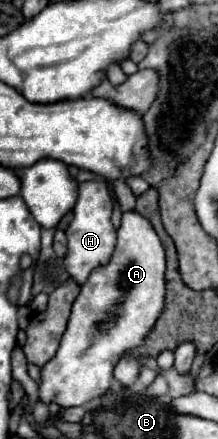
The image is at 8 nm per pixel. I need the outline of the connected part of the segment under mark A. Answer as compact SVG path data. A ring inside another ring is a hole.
M138 211L122 213L118 243L110 261L106 265L96 267L82 285L82 291L72 305L72 315L68 321L68 329L60 341L60 349L56 357L42 367L40 399L44 403L56 401L60 407L86 405L88 401L104 395L110 389L112 371L120 361L120 357L132 353L144 343L146 335L152 331L154 323L164 311L164 297L166 297L164 273L166 273L166 255L162 241L154 231L152 223L146 217L142 217Z

